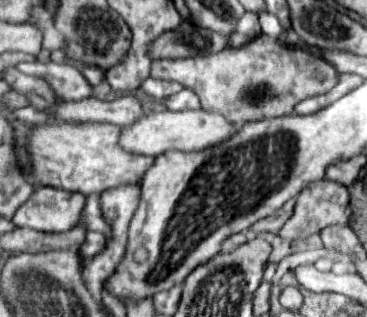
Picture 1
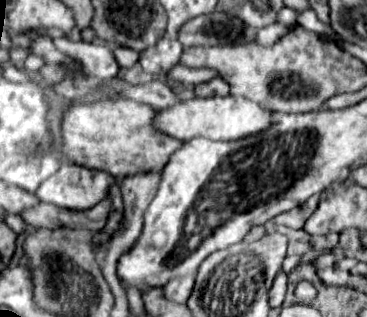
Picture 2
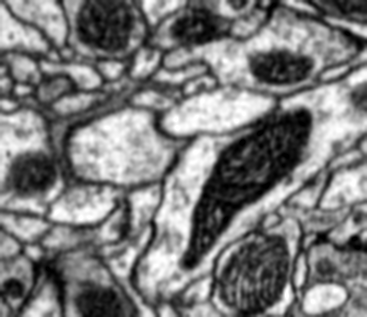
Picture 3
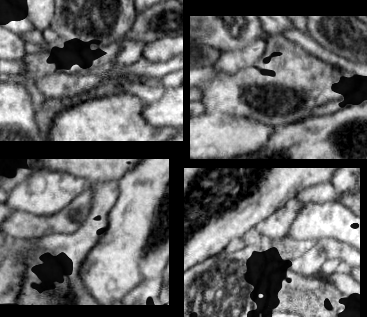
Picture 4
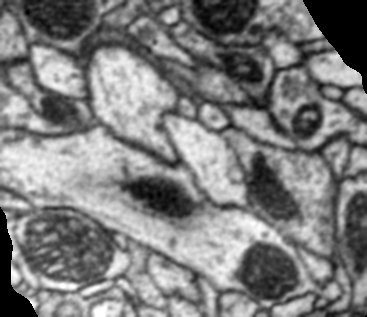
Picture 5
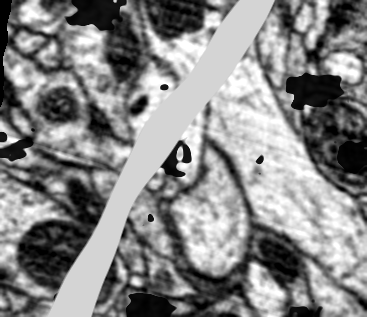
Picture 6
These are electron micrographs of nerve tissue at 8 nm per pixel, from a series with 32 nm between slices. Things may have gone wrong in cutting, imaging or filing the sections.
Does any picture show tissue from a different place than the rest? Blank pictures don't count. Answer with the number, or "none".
none

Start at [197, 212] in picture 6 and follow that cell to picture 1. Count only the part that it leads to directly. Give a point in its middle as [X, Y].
[86, 158]

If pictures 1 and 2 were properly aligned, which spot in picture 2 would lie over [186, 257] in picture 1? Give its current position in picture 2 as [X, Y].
[204, 244]

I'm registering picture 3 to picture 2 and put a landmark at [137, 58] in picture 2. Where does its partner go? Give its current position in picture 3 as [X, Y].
[121, 66]

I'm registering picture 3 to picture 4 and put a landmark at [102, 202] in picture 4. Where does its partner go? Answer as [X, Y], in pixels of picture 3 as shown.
[144, 210]

